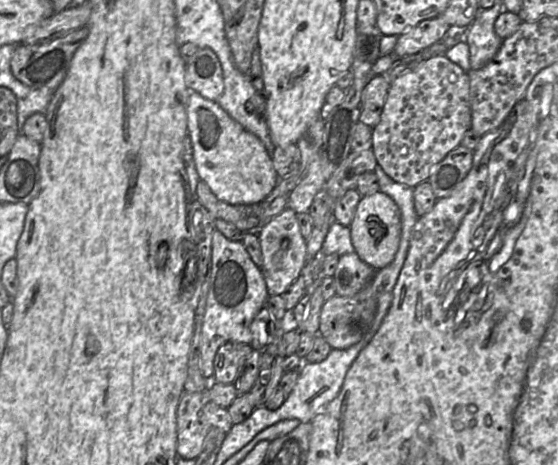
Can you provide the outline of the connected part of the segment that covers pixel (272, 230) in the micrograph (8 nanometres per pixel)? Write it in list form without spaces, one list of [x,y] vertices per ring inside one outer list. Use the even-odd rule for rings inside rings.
[[[286,207],[267,224],[257,231],[252,232],[257,232],[259,238],[262,251],[261,269],[267,285],[268,294],[269,296],[283,295],[300,275],[307,273],[307,241],[301,235],[297,213]],[[278,251],[282,251],[283,257],[281,262],[274,264],[272,261],[273,255]]]

